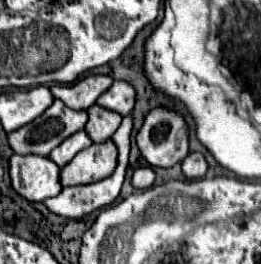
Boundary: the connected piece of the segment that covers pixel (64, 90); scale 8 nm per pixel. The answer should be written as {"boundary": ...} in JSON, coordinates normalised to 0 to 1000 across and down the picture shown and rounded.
{"boundary":[[[345,284],[276,322],[199,322],[192,345],[207,375],[230,375],[268,413],[337,413],[368,375],[429,322],[429,299],[406,284]]]}

